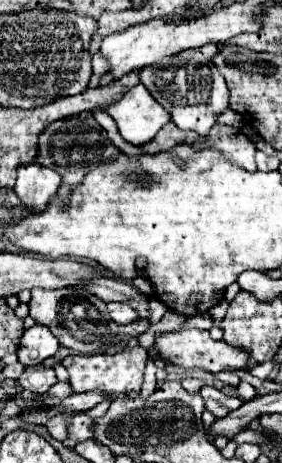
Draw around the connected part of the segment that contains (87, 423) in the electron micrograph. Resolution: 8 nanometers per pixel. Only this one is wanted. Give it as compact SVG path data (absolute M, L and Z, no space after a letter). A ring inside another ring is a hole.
M84 411L72 415L70 435L68 435L68 441L64 441L64 445L74 447L74 443L88 439L94 439L94 419L88 417Z

